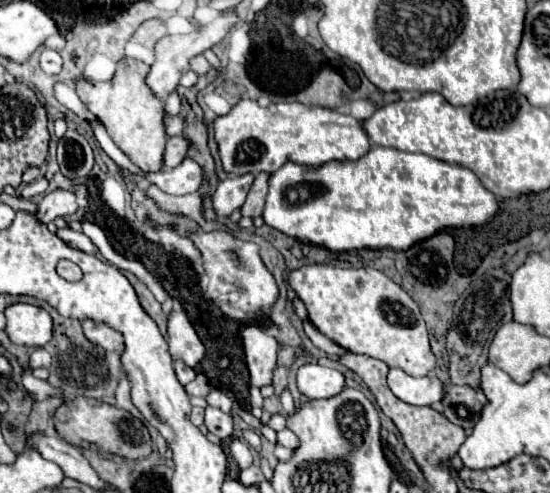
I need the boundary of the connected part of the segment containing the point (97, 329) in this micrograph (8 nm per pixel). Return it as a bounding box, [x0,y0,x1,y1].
[83,321,123,351]

